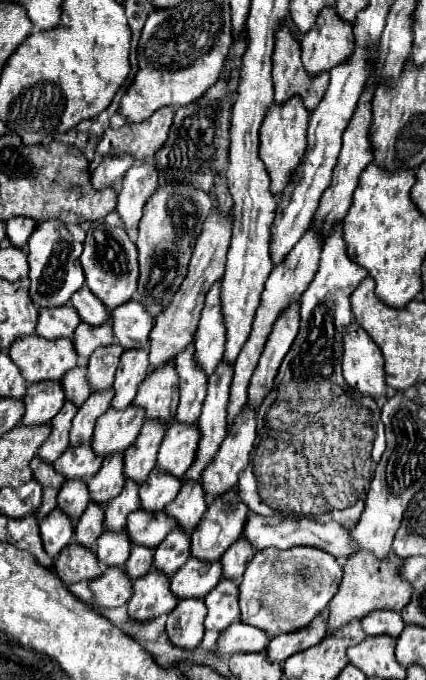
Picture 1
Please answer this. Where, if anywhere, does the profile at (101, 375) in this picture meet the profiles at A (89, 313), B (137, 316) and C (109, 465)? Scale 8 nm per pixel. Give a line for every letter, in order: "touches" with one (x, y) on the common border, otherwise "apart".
A: apart
B: touches (120, 345)
C: apart

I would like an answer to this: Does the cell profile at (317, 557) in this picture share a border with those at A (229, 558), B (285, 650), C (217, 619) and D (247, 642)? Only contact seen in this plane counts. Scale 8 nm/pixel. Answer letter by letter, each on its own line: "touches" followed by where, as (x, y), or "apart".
A: touches (246, 566)
B: touches (300, 628)
C: touches (238, 601)
D: touches (255, 628)

